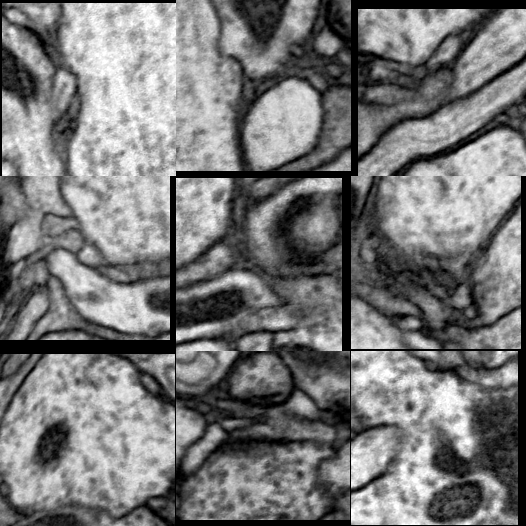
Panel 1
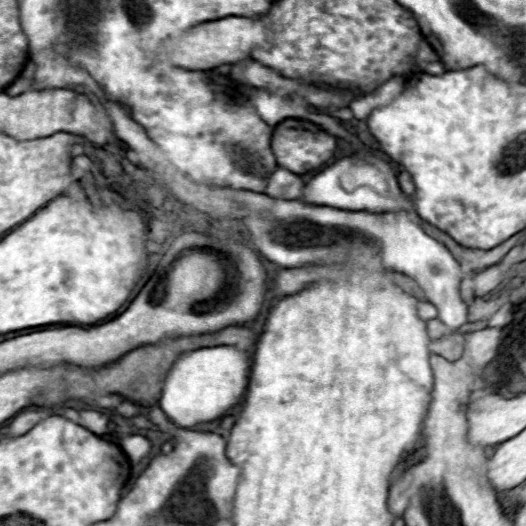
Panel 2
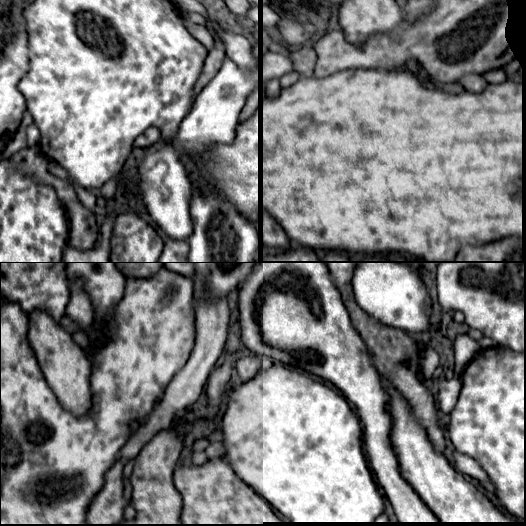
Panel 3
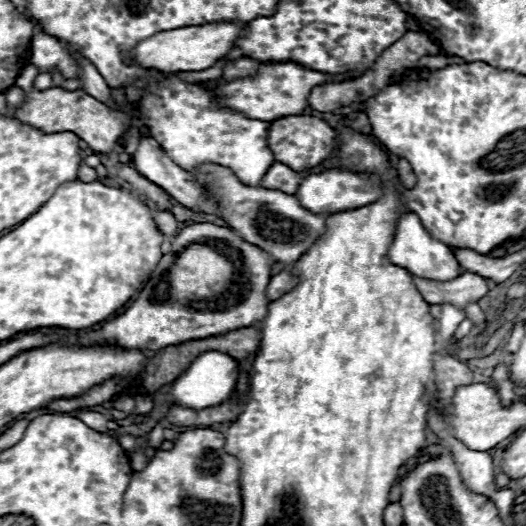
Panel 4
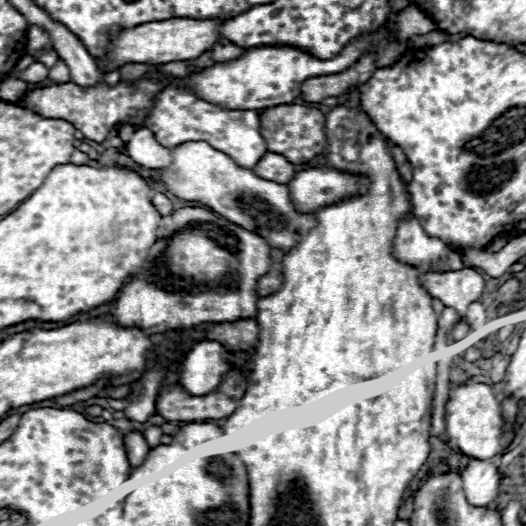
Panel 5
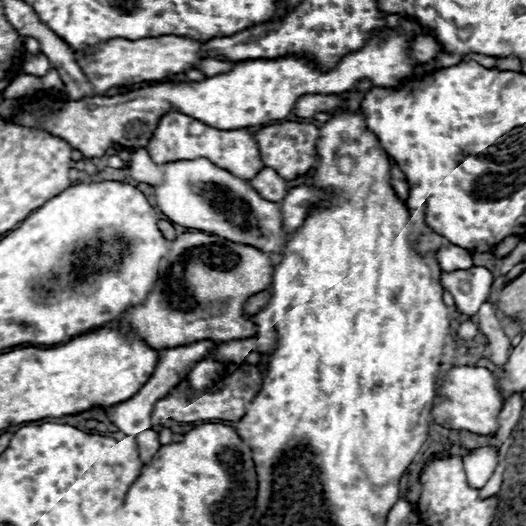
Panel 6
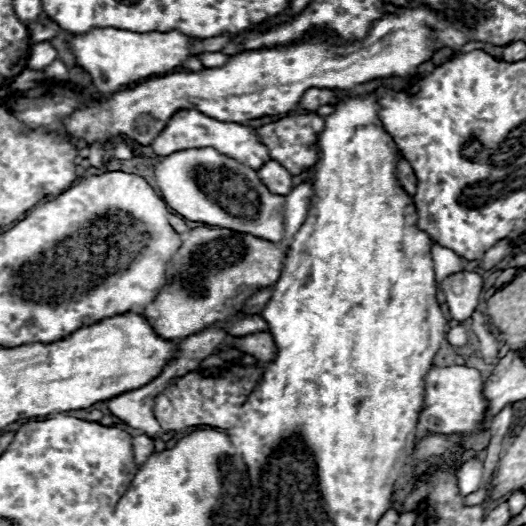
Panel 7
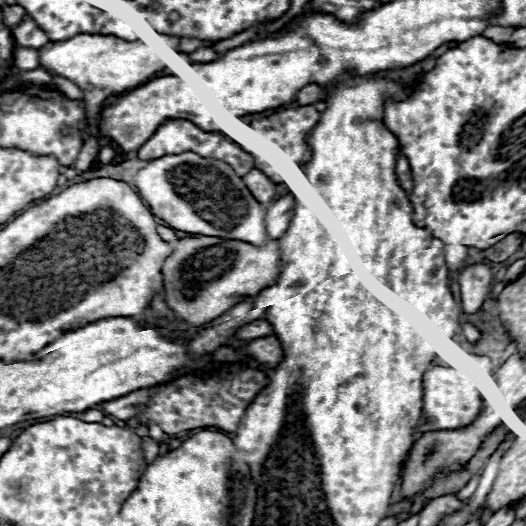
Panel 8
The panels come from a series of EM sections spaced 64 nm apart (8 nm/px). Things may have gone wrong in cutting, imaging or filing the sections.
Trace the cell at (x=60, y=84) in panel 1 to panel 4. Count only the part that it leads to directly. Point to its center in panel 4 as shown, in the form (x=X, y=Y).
(x=393, y=517)

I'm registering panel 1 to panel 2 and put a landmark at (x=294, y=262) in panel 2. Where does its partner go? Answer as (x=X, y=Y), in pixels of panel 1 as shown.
(x=224, y=275)

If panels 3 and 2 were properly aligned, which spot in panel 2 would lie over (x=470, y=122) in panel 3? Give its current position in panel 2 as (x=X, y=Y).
(x=357, y=497)

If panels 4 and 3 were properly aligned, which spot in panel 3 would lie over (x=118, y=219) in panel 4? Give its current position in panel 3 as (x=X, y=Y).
(x=249, y=411)

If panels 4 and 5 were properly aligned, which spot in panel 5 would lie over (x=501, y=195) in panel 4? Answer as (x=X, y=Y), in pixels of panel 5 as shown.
(x=495, y=183)

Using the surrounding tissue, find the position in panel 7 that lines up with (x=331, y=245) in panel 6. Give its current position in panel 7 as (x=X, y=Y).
(x=339, y=238)

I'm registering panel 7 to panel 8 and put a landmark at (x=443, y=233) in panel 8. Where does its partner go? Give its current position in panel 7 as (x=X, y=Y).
(x=446, y=236)

